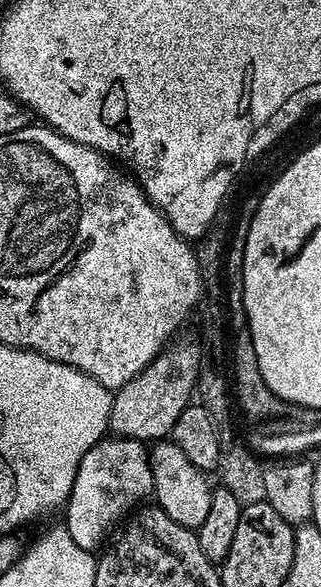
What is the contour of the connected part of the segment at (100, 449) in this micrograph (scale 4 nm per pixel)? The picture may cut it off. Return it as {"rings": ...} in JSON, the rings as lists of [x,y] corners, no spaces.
{"rings":[[[104,437],[91,446],[85,457],[81,457],[73,489],[65,504],[65,529],[81,549],[94,552],[95,547],[104,546],[103,538],[116,530],[115,522],[138,508],[146,500],[143,498],[146,495],[148,498],[154,490],[148,444],[141,439]]]}

